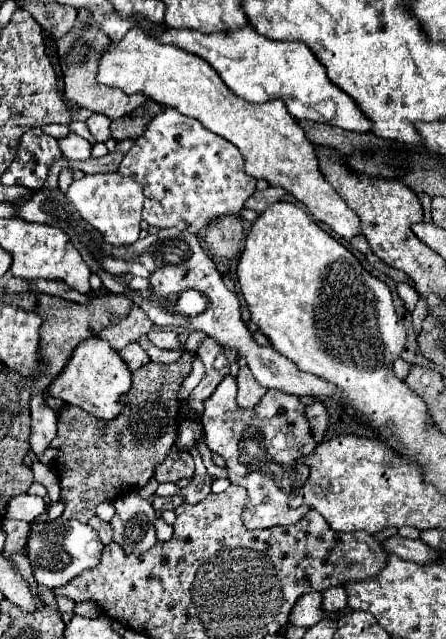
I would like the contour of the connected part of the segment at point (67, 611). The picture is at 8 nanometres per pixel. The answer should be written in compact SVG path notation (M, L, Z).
M56 597L54 601L56 601L56 605L58 605L58 611L60 611L64 623L68 623L68 621L74 617L74 601L68 599L68 597Z

